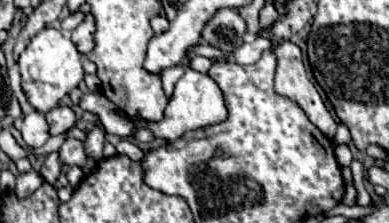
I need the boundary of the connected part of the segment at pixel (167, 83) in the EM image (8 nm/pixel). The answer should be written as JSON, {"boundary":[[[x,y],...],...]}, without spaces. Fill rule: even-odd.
{"boundary":[[[176,66],[176,67],[166,69],[161,74],[163,89],[164,89],[167,99],[171,98],[175,84],[178,81],[178,79],[183,75],[185,70],[186,69],[183,67]]]}

